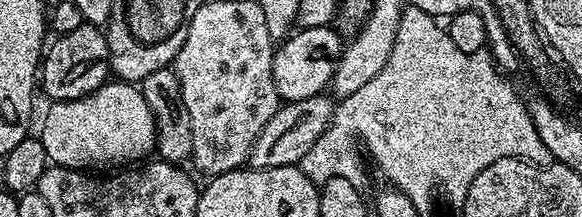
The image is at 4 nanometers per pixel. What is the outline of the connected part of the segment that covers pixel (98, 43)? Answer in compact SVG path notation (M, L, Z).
M84 22L76 26L76 30L57 37L45 49L40 65L40 92L50 102L84 98L96 91L100 85L107 83L111 76L106 33L99 25Z

